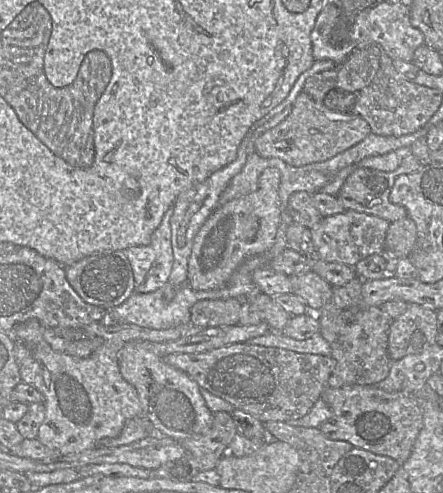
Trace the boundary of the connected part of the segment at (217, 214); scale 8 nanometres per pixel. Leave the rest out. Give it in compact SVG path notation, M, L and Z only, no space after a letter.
M268 167L260 174L258 188L254 192L217 207L208 217L193 240L188 260L187 284L193 290L212 290L225 286L245 259L263 254L272 247L281 219L285 221L286 228L291 224L292 219L279 198L279 185L280 171L275 167Z

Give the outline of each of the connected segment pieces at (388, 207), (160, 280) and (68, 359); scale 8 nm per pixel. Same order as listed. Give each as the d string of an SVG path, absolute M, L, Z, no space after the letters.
M413 154L405 157L400 166L391 172L379 171L374 169L359 168L353 171L345 180L343 186L337 194L340 203L345 210L374 215L392 223L408 217L407 210L401 206L392 203L389 196L396 179L401 175L407 175L417 172L422 165Z
M173 205L164 214L148 245L123 250L132 267L136 293L154 292L168 281L174 262L170 226L172 214Z
M107 314L103 320L93 322L82 327L64 328L60 336L69 341L93 339L101 337L103 343L85 358L79 358L54 351L44 340L46 328L37 320L30 319L16 325L8 334L14 343L14 355L19 367L21 381L35 387L45 397L45 418L39 428L37 440L43 445L58 452L60 456L77 454L97 446L103 438L117 437L126 422L134 417L143 416L137 390L121 375L118 365L118 352L128 342L151 341L169 342L179 339L184 334L184 327L173 327L156 330L141 327L135 324L118 324L107 321Z

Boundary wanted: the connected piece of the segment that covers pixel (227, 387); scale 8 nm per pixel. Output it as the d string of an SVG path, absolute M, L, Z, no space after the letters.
M235 343L202 353L173 353L163 357L165 363L186 373L199 387L229 402L234 408L252 415L261 422L287 422L304 417L326 390L336 361L318 354L297 353L281 348L248 343Z

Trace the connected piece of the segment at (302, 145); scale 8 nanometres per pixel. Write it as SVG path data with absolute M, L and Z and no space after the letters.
M302 91L292 104L292 110L286 119L257 137L254 147L262 157L279 158L291 166L299 167L331 159L357 145L370 133L371 128L363 118L340 110L333 110L333 115L328 117Z

